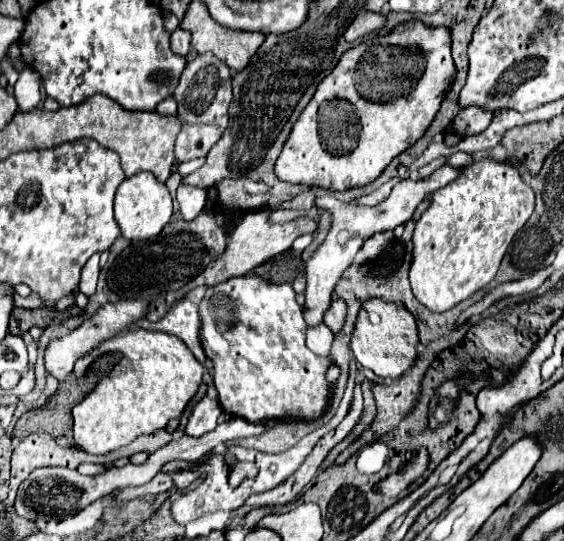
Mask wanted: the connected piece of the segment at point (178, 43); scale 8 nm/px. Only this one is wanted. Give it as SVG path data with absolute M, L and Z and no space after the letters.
M177 28L173 34L171 34L171 50L177 54L177 56L187 56L191 48L191 36L187 36L187 32L183 32L181 28Z

